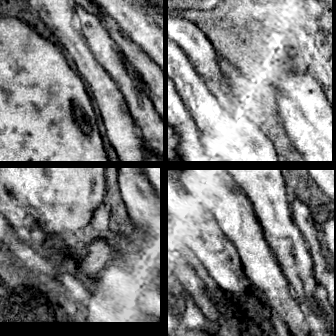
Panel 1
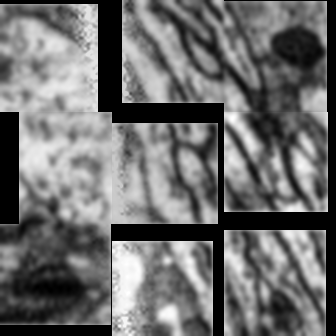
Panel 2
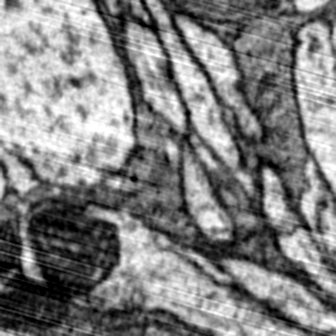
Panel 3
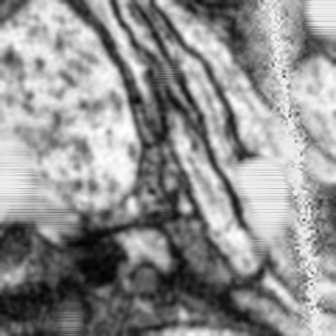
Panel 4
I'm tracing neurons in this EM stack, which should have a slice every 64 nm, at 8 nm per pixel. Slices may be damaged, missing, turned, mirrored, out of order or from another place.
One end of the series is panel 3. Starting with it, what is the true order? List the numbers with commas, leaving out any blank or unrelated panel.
3, 4, 1, 2

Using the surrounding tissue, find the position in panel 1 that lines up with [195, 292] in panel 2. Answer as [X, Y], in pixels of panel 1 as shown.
[189, 295]

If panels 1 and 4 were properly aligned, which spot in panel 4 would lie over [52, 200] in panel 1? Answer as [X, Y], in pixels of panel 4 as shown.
[89, 191]

